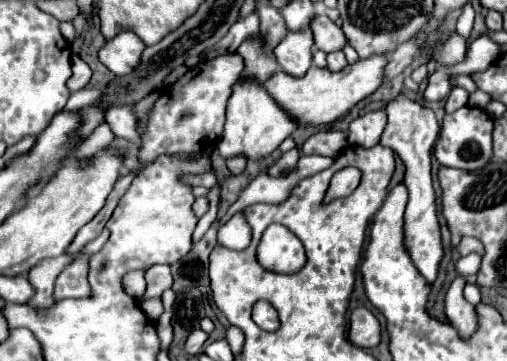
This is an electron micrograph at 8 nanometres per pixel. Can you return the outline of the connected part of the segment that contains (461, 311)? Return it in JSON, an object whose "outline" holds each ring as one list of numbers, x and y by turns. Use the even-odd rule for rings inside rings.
{"outline":[[456,276,452,286,446,294,446,316,450,318,450,324,458,330,460,338,470,338,478,330,478,314,472,304,468,304,462,296,462,290,466,286,464,276]]}

